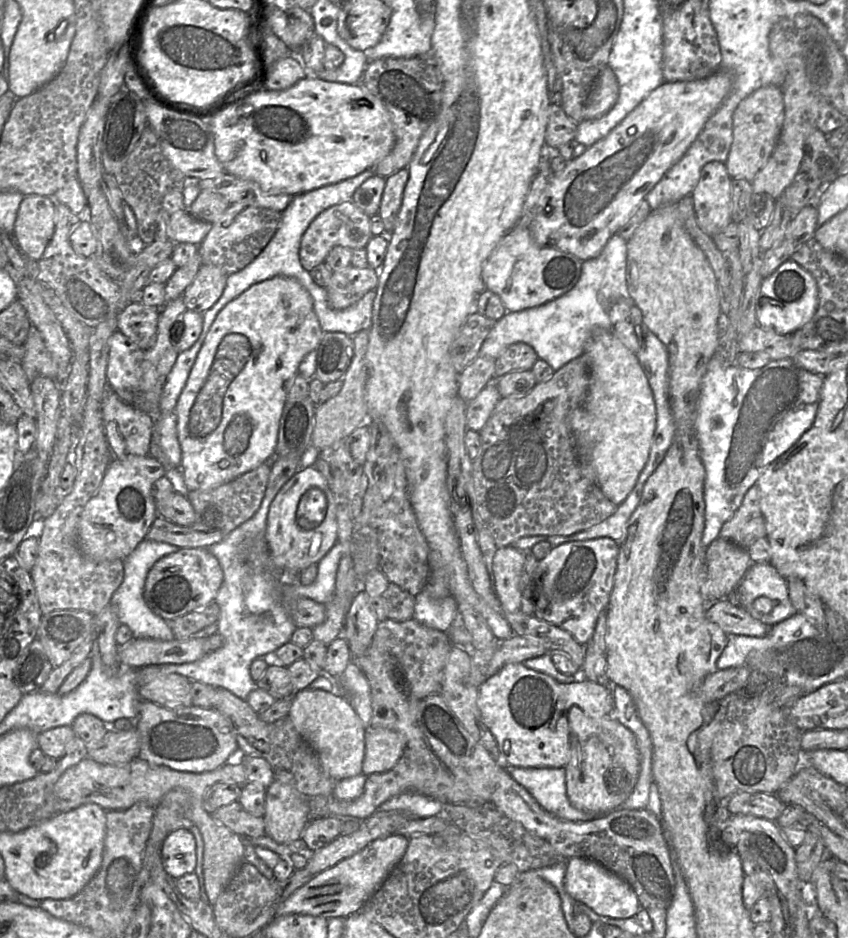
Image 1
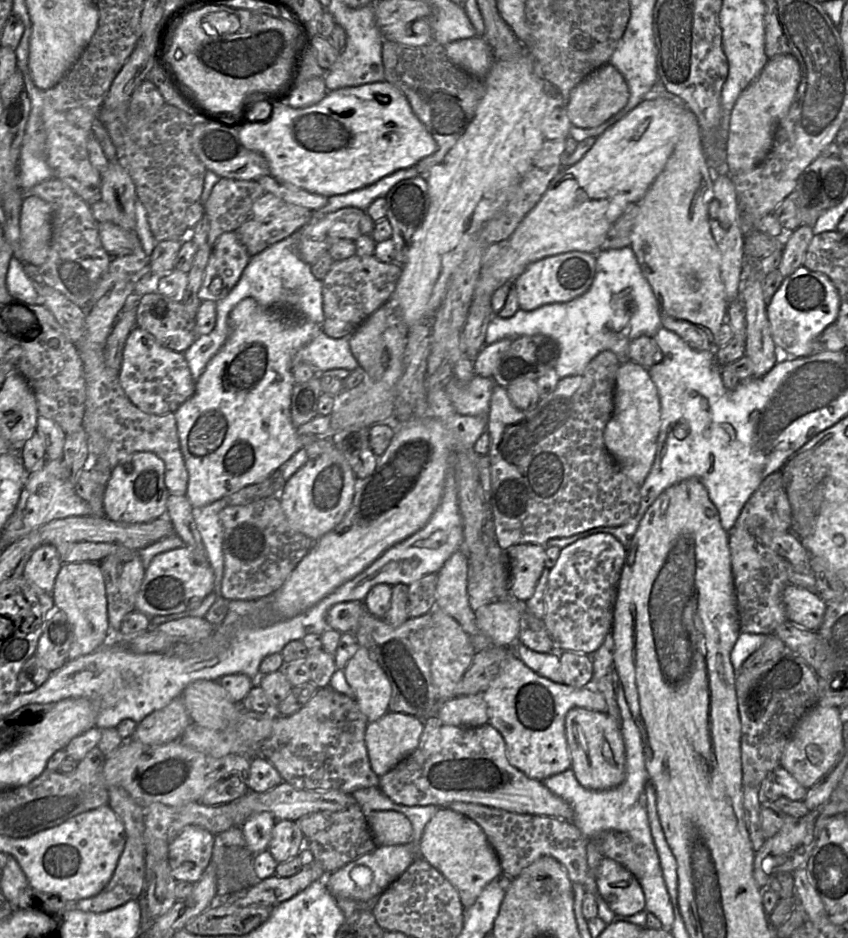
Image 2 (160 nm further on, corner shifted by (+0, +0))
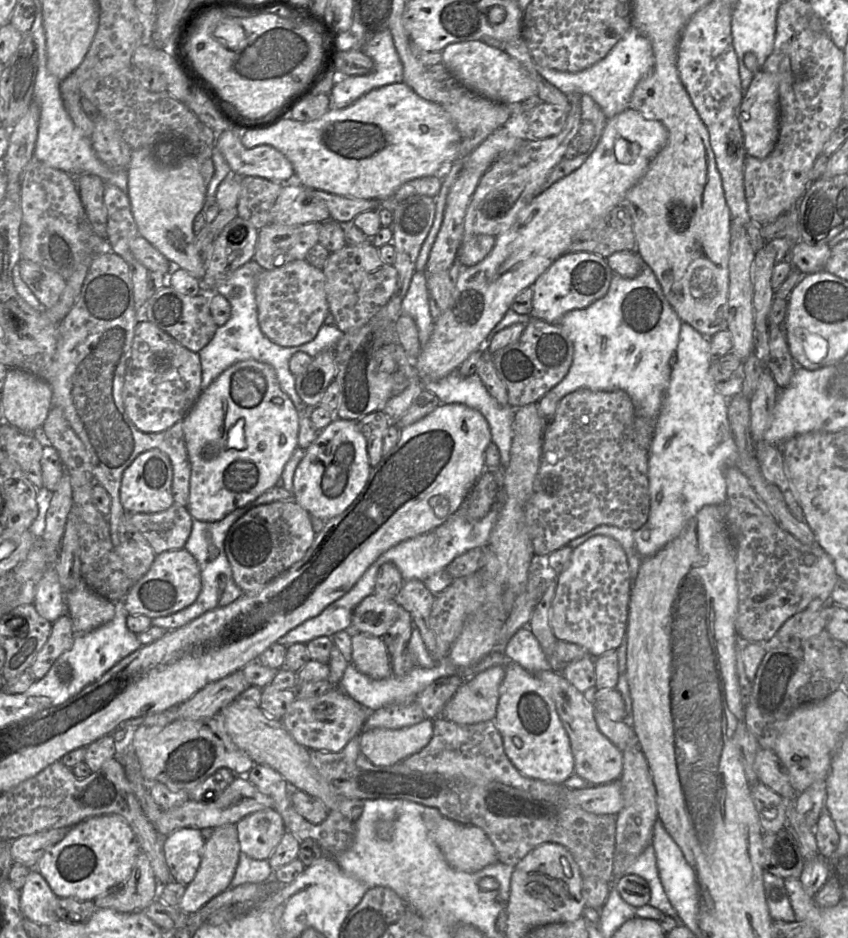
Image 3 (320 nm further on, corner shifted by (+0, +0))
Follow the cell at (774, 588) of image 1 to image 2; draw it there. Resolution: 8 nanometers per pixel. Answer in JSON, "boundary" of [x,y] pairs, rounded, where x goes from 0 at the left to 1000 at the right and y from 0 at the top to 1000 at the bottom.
{"boundary":[[[928,624],[922,634],[928,662],[963,673],[968,667],[975,644],[961,630],[940,624]]]}

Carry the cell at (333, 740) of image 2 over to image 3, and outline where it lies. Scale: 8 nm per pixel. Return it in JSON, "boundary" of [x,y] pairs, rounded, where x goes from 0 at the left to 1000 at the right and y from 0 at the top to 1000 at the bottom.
{"boundary":[[[425,783],[417,785],[400,802],[366,800],[366,808],[379,827],[404,850],[421,853],[478,852],[512,860],[526,872],[567,883],[585,908],[587,918],[607,923],[631,903],[652,898],[669,904],[686,935],[704,935],[719,939],[723,929],[728,868],[700,868],[684,861],[665,851],[633,851],[606,839],[588,835],[558,835],[546,829],[529,829],[513,824],[498,824],[481,819],[476,812],[461,817],[440,814],[426,801]]]}

